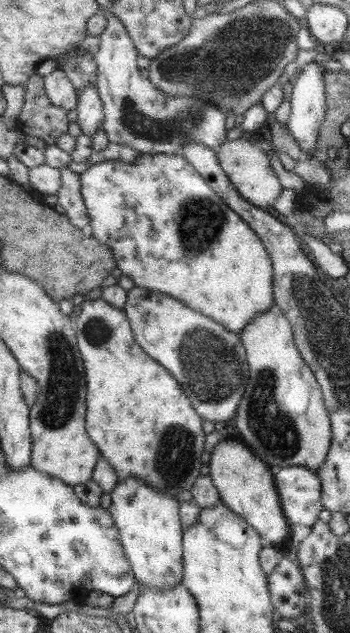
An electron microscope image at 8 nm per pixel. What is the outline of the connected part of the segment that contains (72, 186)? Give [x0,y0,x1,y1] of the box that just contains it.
[58,169,93,236]

